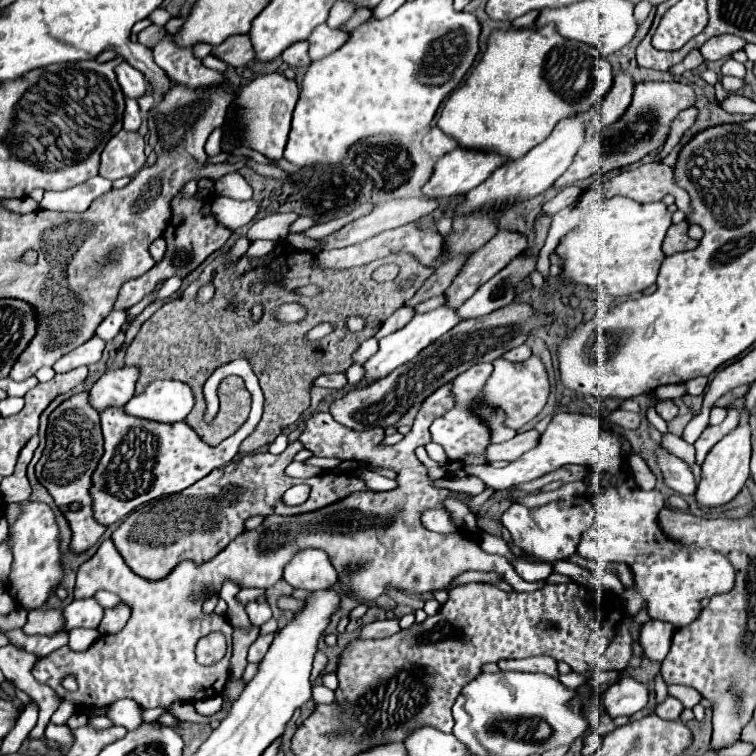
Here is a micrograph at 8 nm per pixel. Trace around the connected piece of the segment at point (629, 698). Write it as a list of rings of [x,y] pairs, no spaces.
[[[622,678],[602,694],[602,704],[612,718],[632,716],[638,710],[642,710],[646,702],[648,702],[648,688],[632,678]]]

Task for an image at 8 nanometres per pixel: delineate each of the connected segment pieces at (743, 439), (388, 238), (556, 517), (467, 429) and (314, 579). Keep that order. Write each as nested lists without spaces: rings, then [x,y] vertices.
[[[740,424],[732,432],[728,432],[706,456],[702,464],[702,480],[696,490],[696,500],[700,506],[720,506],[730,502],[744,486],[750,476],[750,426]]]
[[[410,222],[410,224],[404,224],[400,228],[394,228],[394,230],[386,230],[382,234],[378,234],[364,242],[356,245],[351,245],[342,249],[324,250],[320,252],[320,257],[316,257],[316,264],[322,266],[322,268],[352,268],[352,266],[362,266],[362,264],[368,264],[376,258],[384,258],[392,252],[400,252],[404,250],[414,254],[424,266],[436,266],[438,260],[444,256],[444,236],[440,236],[438,232],[434,230],[428,230],[428,228],[420,228],[418,222]]]
[[[518,502],[502,514],[502,526],[510,532],[512,544],[516,544],[526,556],[532,556],[538,562],[556,562],[566,560],[576,552],[580,536],[592,526],[590,522],[582,522],[582,506],[568,502],[550,502],[538,508],[526,508]]]
[[[456,404],[452,410],[448,410],[444,416],[436,418],[430,426],[432,442],[440,444],[448,456],[448,462],[460,462],[462,468],[466,466],[478,466],[486,462],[486,448],[490,446],[492,432],[486,426],[486,420],[476,414],[478,406],[472,404]]]
[[[302,550],[298,552],[284,568],[284,580],[292,588],[302,590],[324,590],[338,582],[338,572],[330,564],[328,556],[320,550]]]

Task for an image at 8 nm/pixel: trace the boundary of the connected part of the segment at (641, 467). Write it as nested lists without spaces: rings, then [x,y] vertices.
[[[634,454],[634,456],[628,458],[628,466],[630,466],[630,470],[634,474],[634,480],[636,480],[636,484],[640,488],[644,488],[644,490],[652,490],[654,488],[656,478],[654,478],[654,474],[650,472],[650,468],[646,466],[646,462],[638,454]]]

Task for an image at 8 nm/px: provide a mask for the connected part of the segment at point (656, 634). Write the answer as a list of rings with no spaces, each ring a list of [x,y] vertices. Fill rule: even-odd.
[[[650,620],[640,630],[640,646],[644,650],[644,658],[652,662],[662,662],[670,650],[672,640],[672,624],[664,624],[660,620]]]

